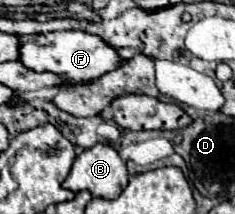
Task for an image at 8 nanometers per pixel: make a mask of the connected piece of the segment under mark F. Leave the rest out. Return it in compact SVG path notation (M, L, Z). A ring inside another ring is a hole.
M51 31L43 35L21 37L19 61L31 71L37 73L49 71L75 83L75 81L91 81L95 77L101 77L103 73L107 73L107 69L115 69L115 65L119 65L121 59L117 51L105 45L101 37L89 35L85 31Z

